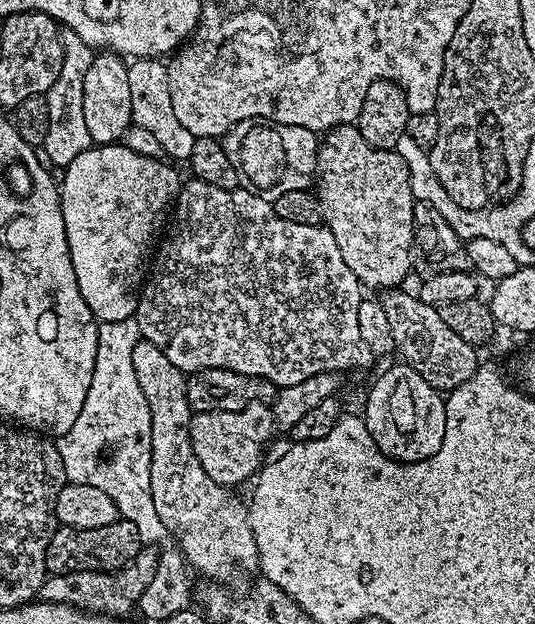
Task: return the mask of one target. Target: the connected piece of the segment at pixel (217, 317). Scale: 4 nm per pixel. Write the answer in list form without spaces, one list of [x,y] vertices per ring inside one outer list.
[[[189,178],[182,183],[176,198],[177,221],[168,225],[164,233],[165,241],[160,241],[151,264],[151,271],[141,289],[141,299],[137,302],[139,330],[142,337],[150,340],[171,362],[182,372],[192,374],[200,368],[230,368],[239,374],[251,374],[271,381],[278,389],[295,386],[295,382],[303,382],[303,378],[311,378],[320,372],[340,372],[348,374],[352,368],[365,368],[375,360],[373,351],[359,338],[359,302],[363,299],[363,288],[357,275],[343,262],[343,254],[339,254],[339,246],[335,246],[335,238],[331,230],[324,226],[299,226],[299,222],[287,222],[275,214],[272,203],[264,196],[249,191],[244,186],[232,190],[219,190],[219,186],[207,186],[207,182]]]

